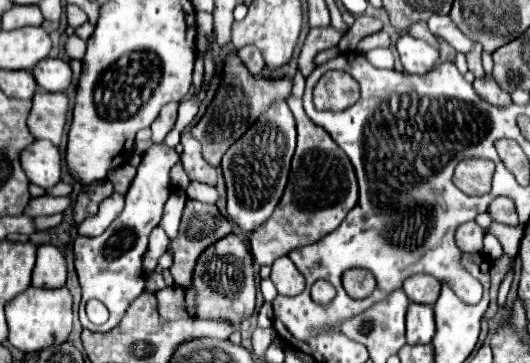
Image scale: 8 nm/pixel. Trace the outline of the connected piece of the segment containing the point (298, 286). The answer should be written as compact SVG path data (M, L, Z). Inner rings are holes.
M280 256L272 264L270 278L276 284L280 294L294 296L294 294L300 294L304 290L304 276L298 272L298 268L294 266L294 262L288 256Z

